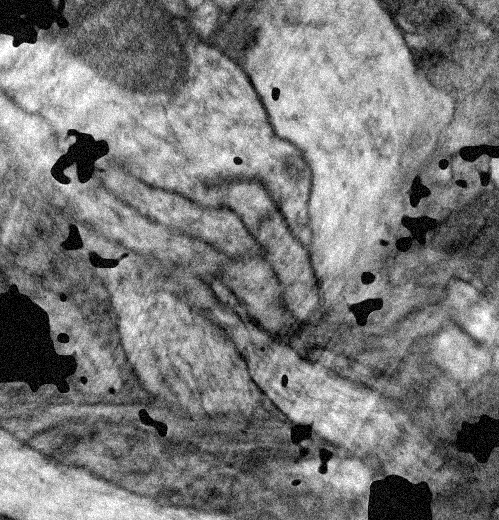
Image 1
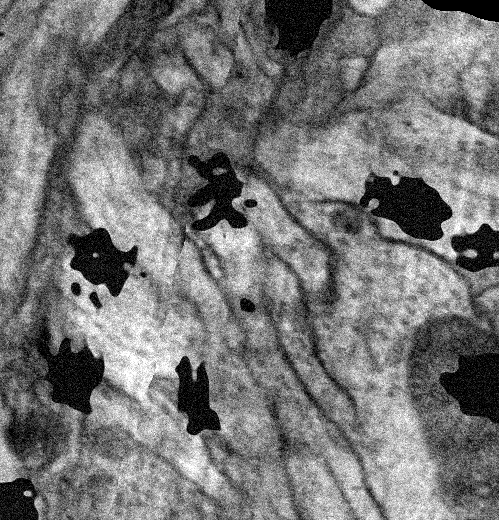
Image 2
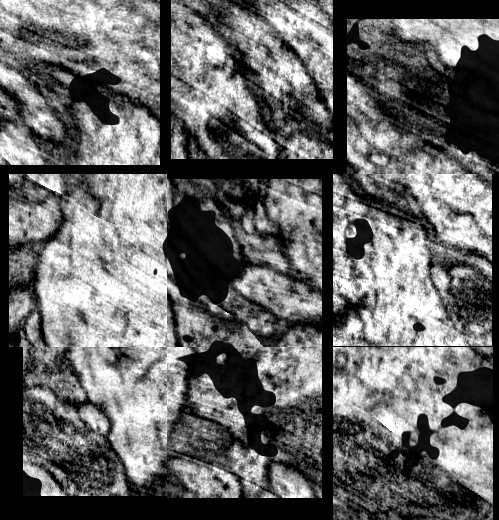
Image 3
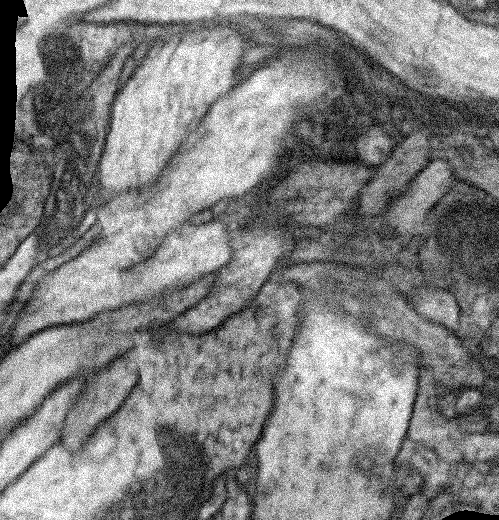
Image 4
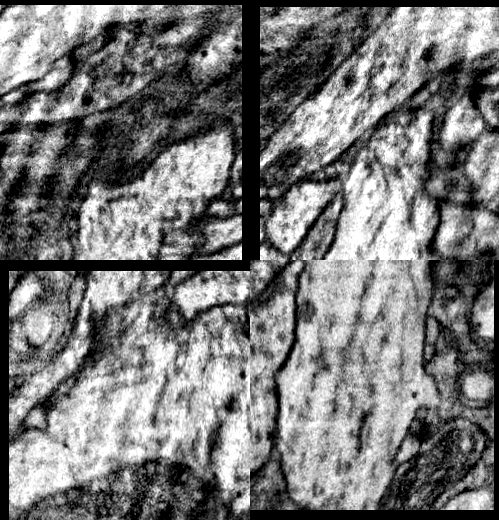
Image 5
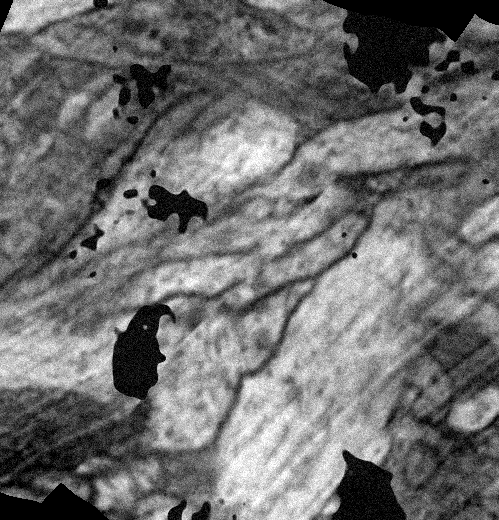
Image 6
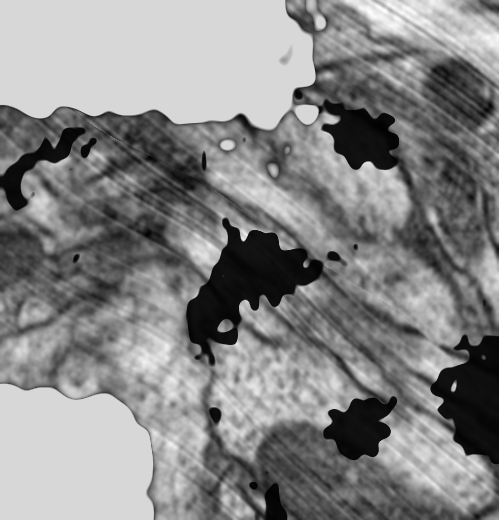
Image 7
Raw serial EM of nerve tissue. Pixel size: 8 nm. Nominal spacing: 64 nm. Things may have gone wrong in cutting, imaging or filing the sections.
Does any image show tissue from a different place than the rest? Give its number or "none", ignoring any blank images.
none

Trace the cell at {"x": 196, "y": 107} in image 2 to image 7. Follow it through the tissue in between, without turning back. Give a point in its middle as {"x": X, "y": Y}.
{"x": 92, "y": 165}

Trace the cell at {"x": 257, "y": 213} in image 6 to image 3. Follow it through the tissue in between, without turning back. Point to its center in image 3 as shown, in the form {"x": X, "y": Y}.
{"x": 262, "y": 225}

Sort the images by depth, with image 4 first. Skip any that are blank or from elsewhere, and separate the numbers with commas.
4, 7, 2, 1, 6, 5, 3

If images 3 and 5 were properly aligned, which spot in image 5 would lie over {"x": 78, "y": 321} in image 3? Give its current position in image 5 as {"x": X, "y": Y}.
{"x": 394, "y": 328}

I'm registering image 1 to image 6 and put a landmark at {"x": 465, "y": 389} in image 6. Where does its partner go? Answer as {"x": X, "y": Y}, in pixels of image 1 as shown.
{"x": 493, "y": 194}

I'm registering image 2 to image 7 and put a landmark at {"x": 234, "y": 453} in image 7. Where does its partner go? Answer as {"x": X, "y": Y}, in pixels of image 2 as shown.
{"x": 466, "y": 292}

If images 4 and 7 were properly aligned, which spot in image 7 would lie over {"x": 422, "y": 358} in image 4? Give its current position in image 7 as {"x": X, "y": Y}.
{"x": 52, "y": 363}

